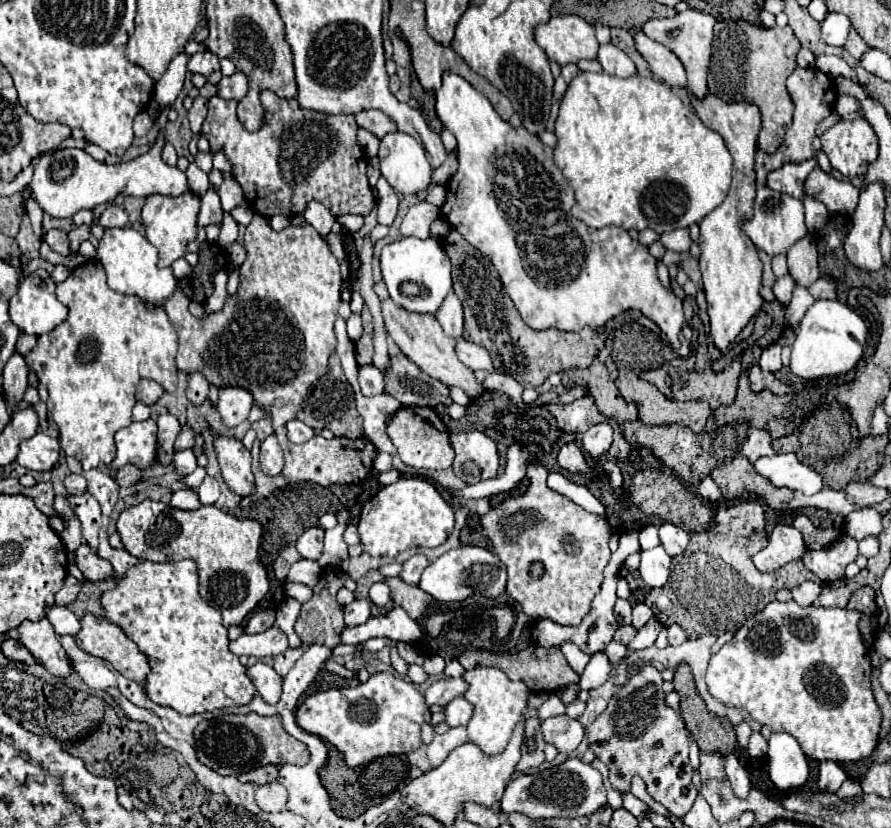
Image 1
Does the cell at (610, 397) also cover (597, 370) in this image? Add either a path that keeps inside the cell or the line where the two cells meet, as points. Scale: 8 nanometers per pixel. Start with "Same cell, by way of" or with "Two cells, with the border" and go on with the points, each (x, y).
Same cell, by way of (603, 383)

